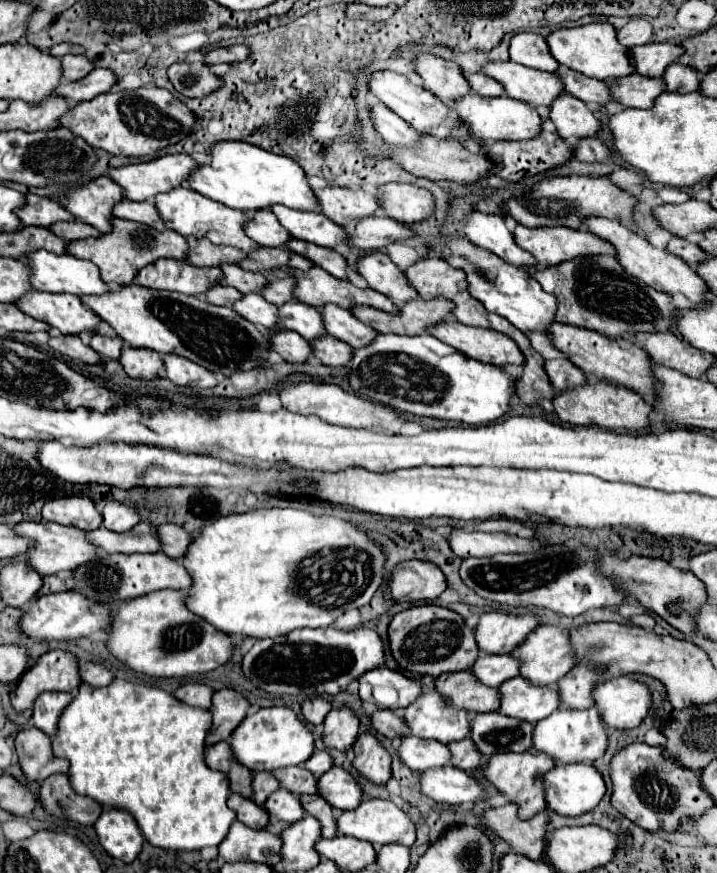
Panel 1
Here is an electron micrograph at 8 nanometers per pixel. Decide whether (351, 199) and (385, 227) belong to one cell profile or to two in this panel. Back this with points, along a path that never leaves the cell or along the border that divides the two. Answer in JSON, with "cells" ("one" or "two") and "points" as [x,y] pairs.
{"cells":"two","points":[[351,230],[353,225],[356,225],[362,218],[372,217],[375,213],[378,213]]}

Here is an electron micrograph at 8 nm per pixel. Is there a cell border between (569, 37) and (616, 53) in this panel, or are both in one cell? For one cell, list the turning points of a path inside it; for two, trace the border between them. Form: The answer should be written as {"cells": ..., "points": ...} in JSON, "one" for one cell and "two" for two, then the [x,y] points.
{"cells":"one","points":[[614,55]]}

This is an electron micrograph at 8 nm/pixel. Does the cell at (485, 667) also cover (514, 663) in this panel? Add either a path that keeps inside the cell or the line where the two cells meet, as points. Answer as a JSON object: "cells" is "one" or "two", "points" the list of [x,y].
{"cells":"one","points":[[486,672],[492,678]]}

